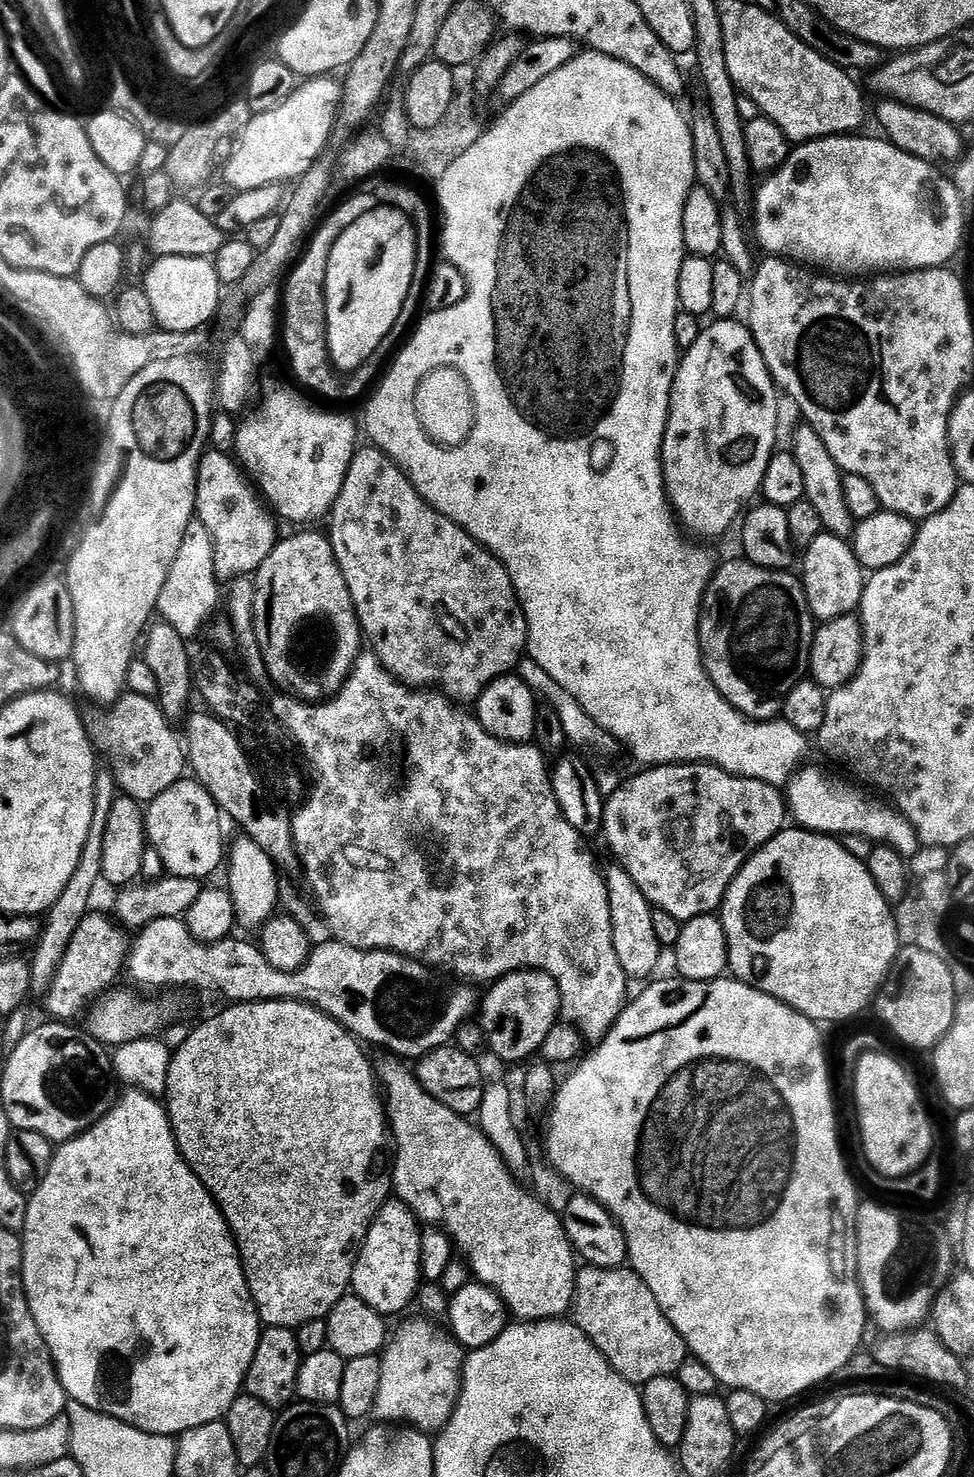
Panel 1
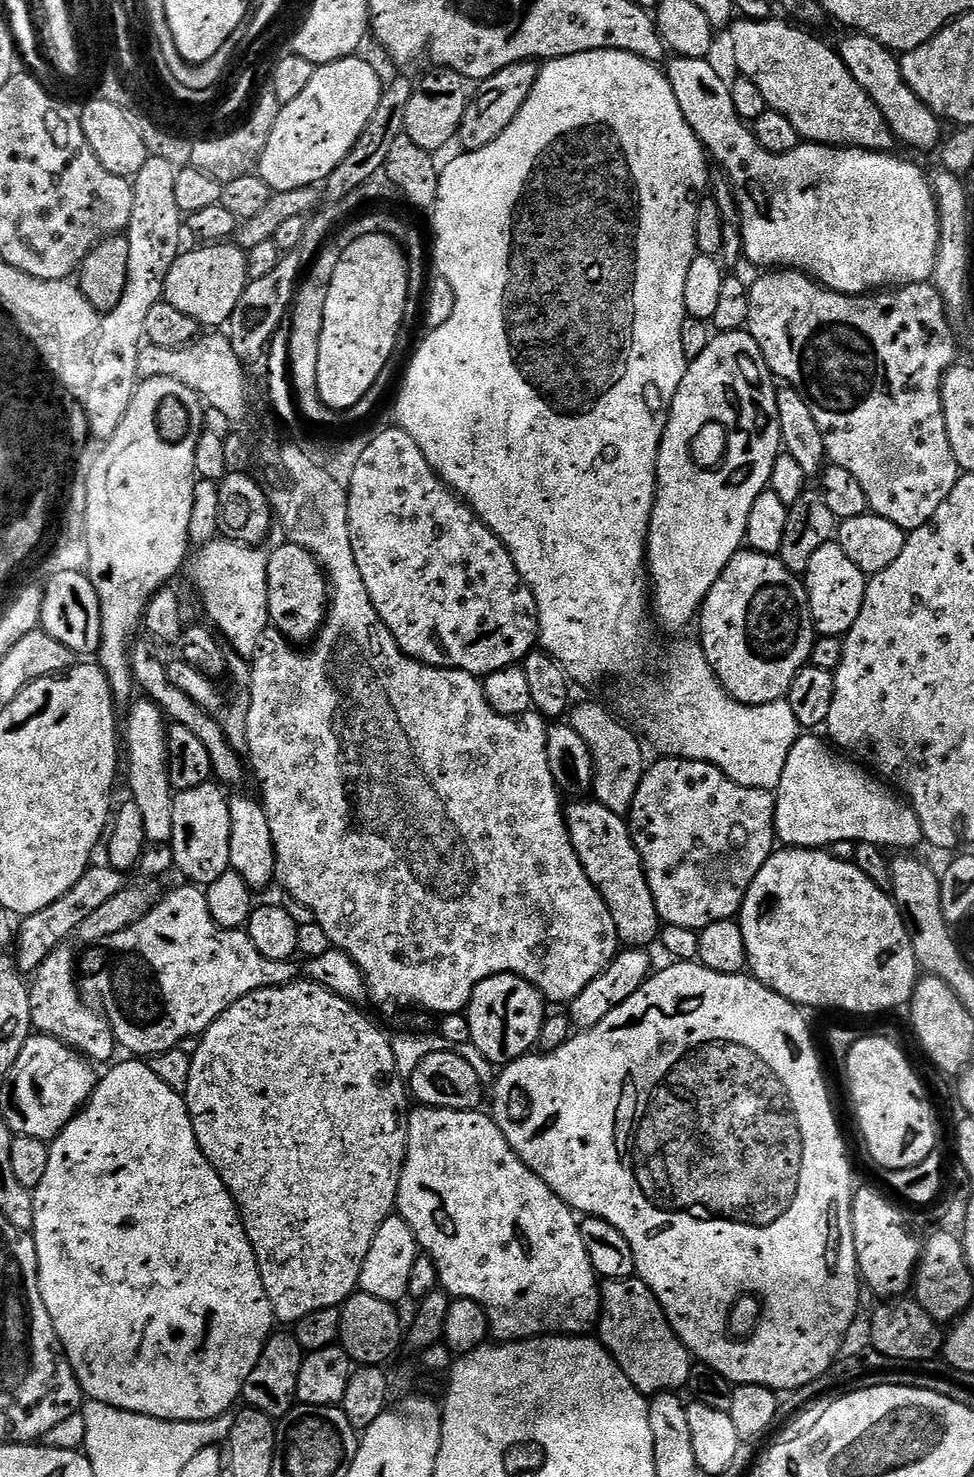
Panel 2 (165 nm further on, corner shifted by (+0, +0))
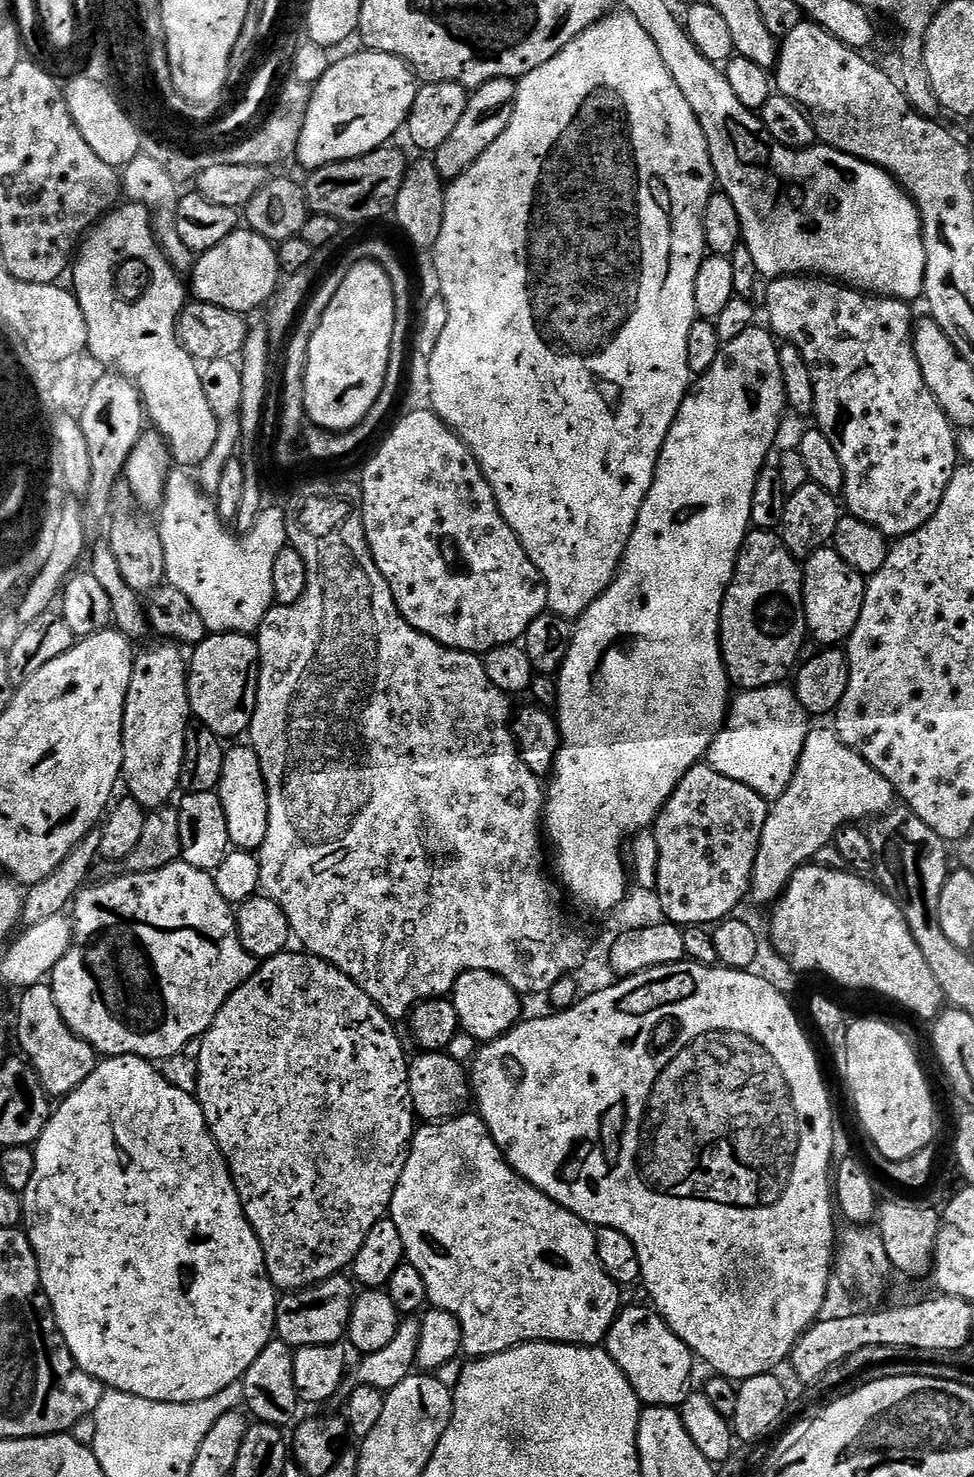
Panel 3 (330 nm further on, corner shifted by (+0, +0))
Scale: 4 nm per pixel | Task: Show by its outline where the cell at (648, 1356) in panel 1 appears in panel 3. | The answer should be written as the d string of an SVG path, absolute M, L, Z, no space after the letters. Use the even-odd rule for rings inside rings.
M625 1307L608 1331L606 1350L612 1355L622 1374L626 1374L641 1405L679 1409L694 1391L694 1357L686 1342L682 1342L682 1338L678 1338L678 1334L670 1330L660 1313L648 1308Z

